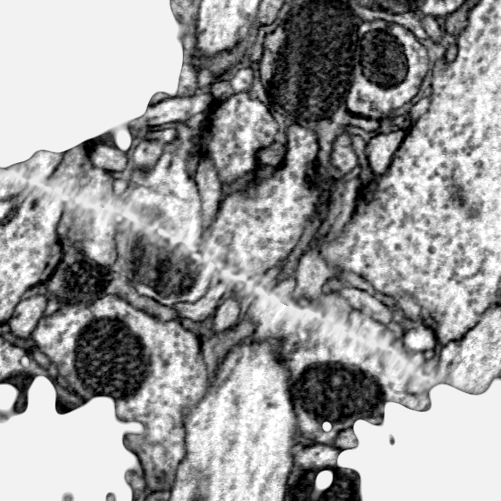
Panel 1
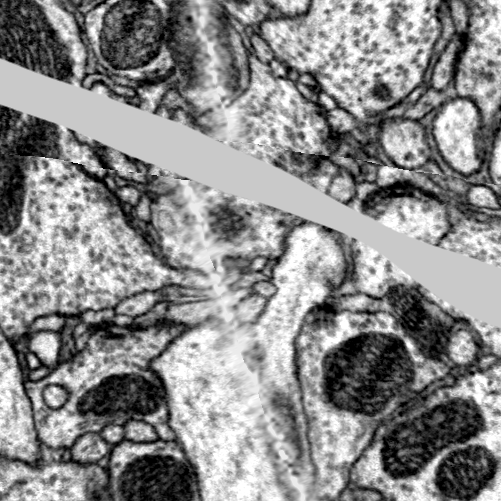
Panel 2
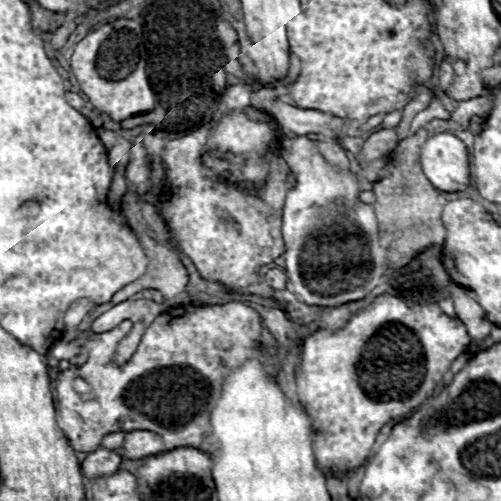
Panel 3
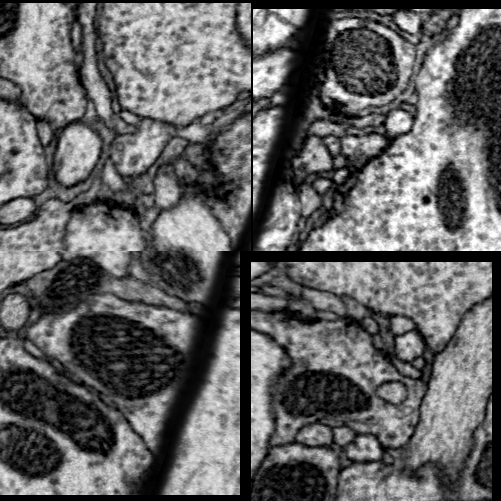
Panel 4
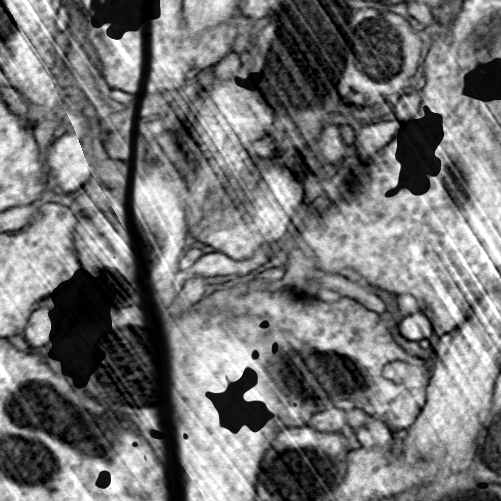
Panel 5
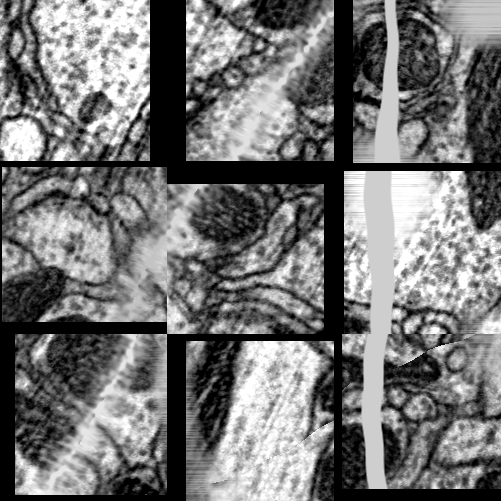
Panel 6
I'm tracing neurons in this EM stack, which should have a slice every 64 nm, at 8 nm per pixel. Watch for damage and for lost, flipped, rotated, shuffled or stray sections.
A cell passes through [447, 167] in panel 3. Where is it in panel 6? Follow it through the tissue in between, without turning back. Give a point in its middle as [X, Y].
[21, 146]

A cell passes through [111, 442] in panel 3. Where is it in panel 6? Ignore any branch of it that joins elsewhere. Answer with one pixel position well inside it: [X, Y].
[397, 396]

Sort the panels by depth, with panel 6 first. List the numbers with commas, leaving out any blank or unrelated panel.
6, 2, 4, 5, 1, 3

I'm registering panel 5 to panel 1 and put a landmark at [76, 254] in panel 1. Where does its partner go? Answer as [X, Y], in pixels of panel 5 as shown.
[94, 263]

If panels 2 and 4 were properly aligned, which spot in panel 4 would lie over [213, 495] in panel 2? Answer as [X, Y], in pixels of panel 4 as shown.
[235, 484]

